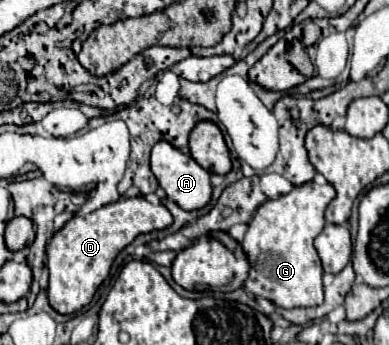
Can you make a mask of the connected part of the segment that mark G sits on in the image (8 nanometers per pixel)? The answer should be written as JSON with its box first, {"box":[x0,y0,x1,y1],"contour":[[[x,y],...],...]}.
{"box":[241,182,335,308],"contour":[[[307,182],[303,186],[295,186],[289,194],[279,196],[277,200],[267,200],[257,208],[253,220],[249,222],[245,240],[241,242],[241,248],[251,264],[249,278],[243,284],[245,292],[253,296],[263,296],[279,308],[307,308],[307,306],[319,306],[323,302],[323,284],[321,284],[323,270],[313,240],[325,226],[323,214],[333,198],[335,198],[335,188],[331,184],[319,186],[315,182]]]}

